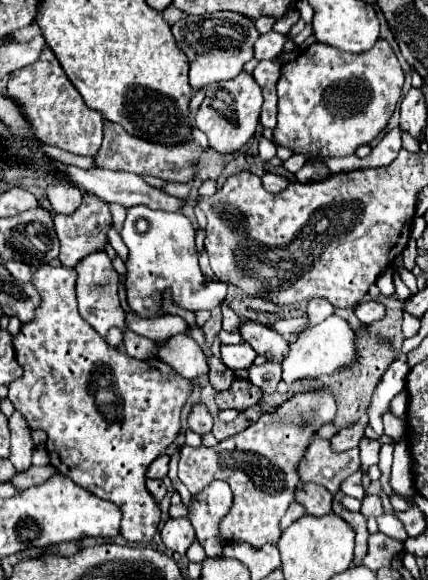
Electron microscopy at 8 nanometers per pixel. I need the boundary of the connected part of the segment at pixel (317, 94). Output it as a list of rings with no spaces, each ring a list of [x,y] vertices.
[[[377,39],[369,51],[359,55],[313,43],[297,59],[281,67],[275,143],[307,157],[353,155],[359,145],[371,143],[385,129],[401,99],[403,81],[405,73],[385,39]]]

